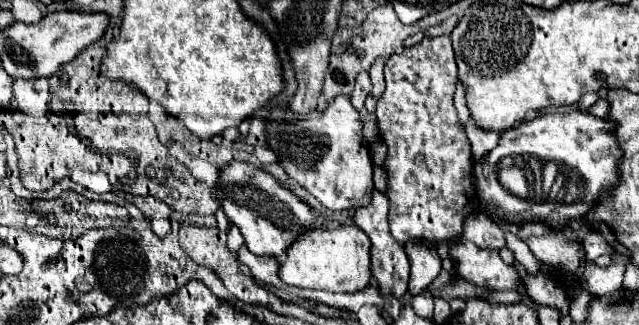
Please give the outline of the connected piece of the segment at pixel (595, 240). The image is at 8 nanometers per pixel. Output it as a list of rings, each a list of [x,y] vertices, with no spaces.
[[[590,233],[586,239],[584,239],[584,253],[586,253],[586,259],[588,261],[594,261],[596,257],[600,257],[600,255],[610,255],[612,253],[612,249],[604,243],[604,239],[600,237],[600,235],[596,235],[596,233]]]

